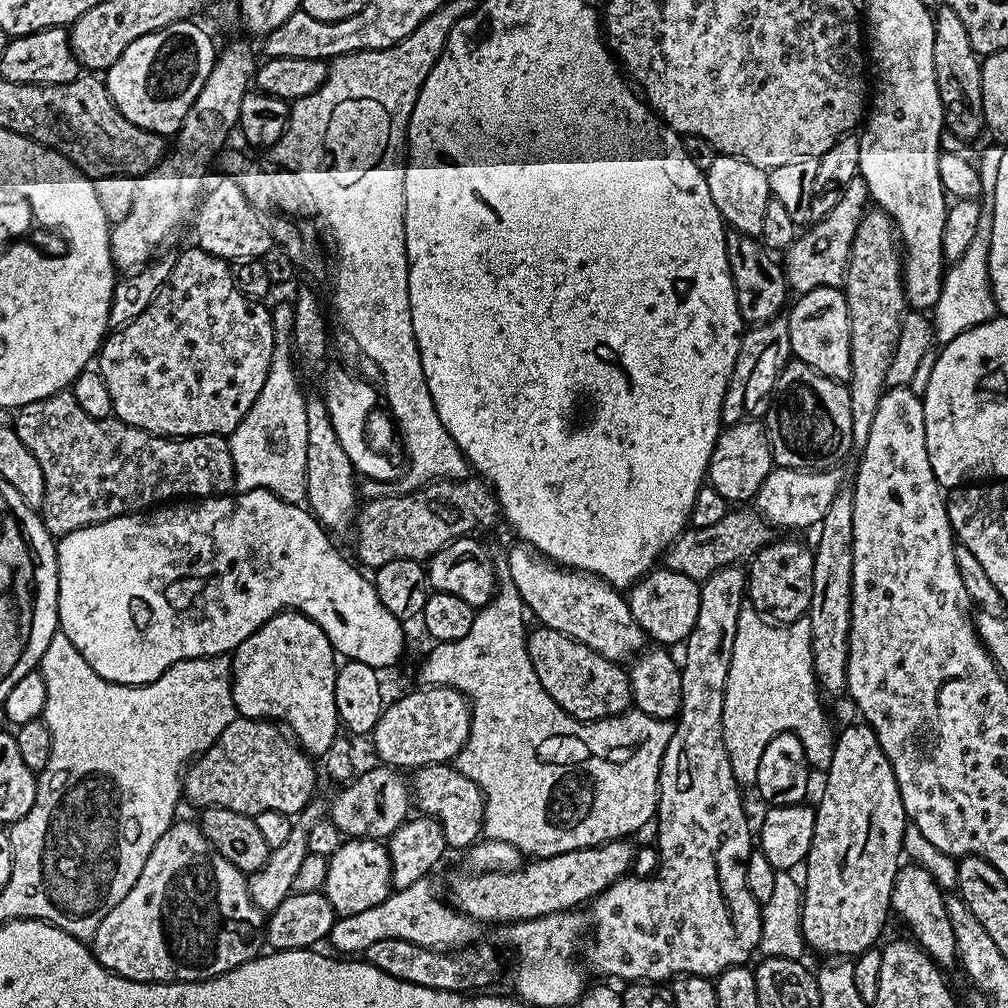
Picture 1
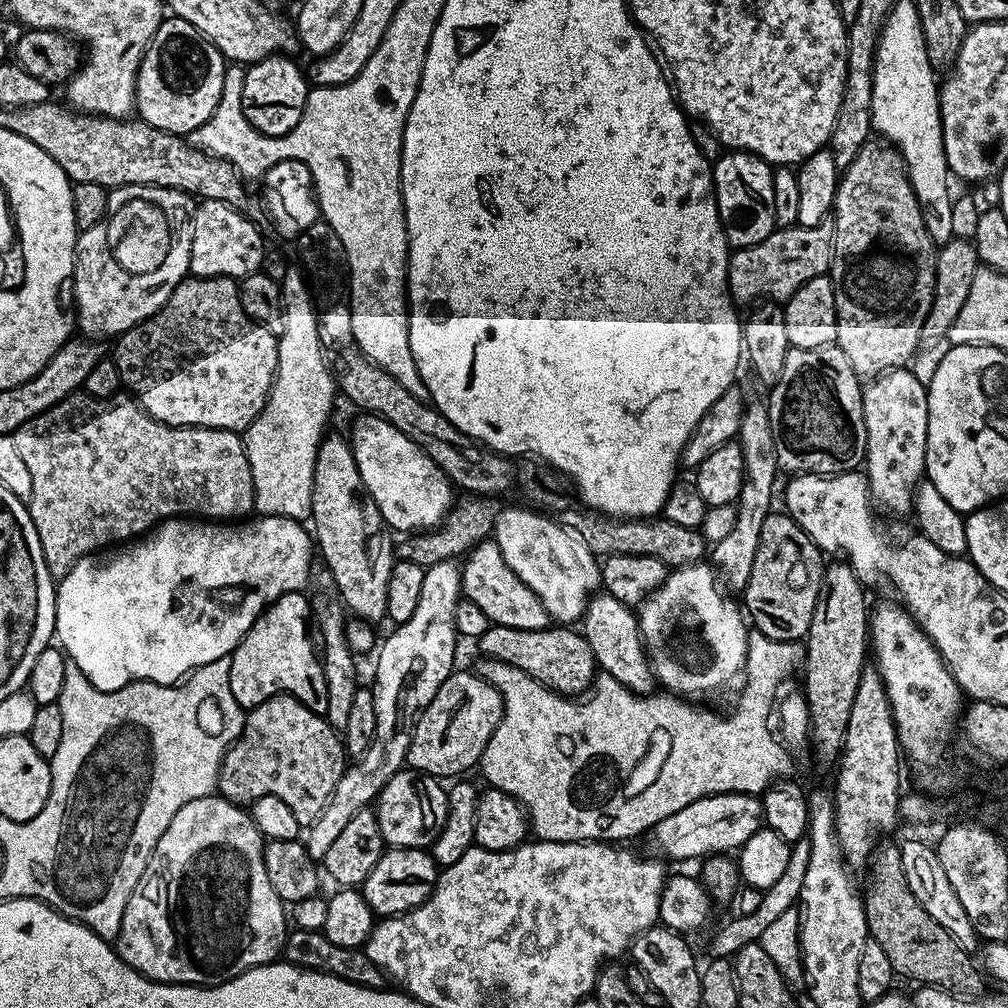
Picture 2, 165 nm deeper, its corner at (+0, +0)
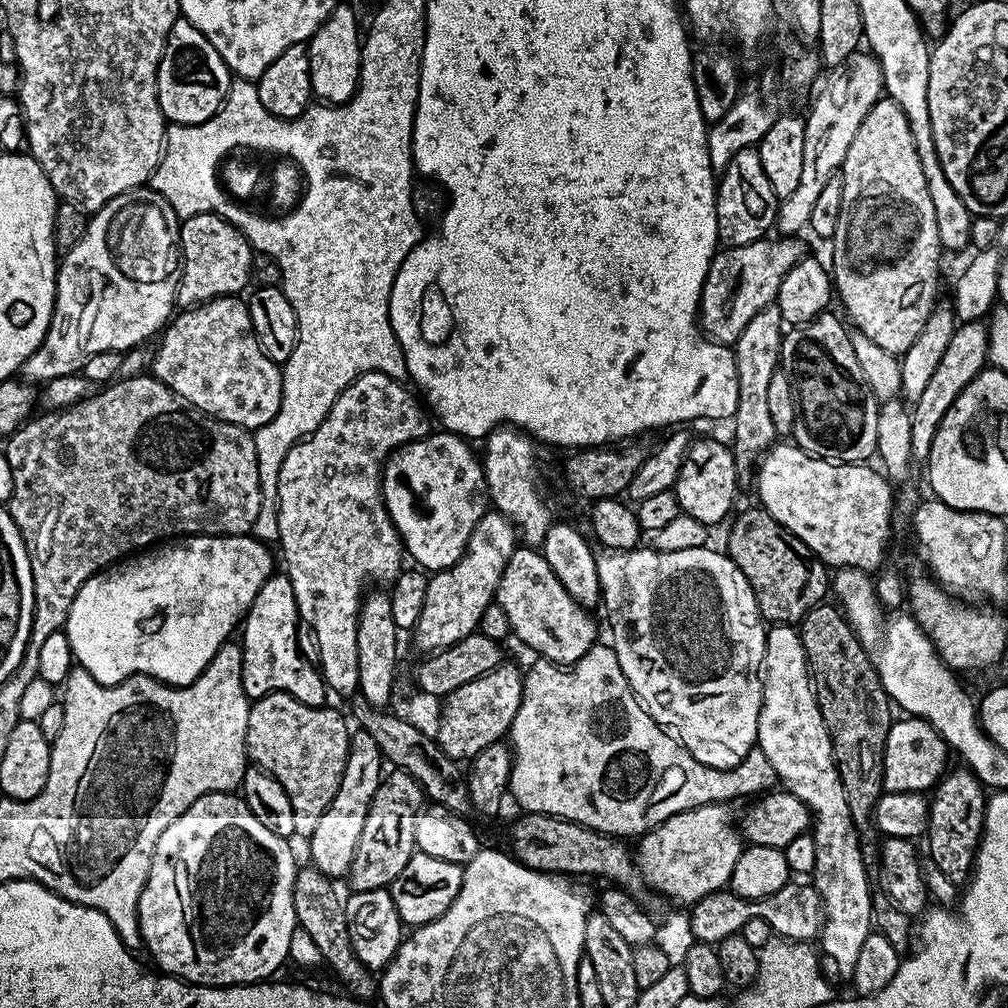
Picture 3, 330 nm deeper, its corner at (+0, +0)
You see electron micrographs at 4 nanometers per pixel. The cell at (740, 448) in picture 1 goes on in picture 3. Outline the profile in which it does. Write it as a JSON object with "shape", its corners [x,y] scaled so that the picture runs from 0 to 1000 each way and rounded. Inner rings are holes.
{"shape":[[[691,436],[684,445],[683,453],[679,455],[669,485],[676,509],[685,514],[692,514],[692,518],[703,522],[723,515],[722,507],[730,496],[730,488],[732,489],[730,449],[719,438],[718,440],[714,437]]]}

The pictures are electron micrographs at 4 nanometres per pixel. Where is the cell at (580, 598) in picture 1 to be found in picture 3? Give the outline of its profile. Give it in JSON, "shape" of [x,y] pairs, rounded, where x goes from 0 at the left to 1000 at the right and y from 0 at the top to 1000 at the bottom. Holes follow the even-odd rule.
{"shape":[[[497,423],[490,429],[485,429],[480,440],[480,452],[478,448],[478,459],[480,461],[480,477],[484,480],[484,495],[487,503],[496,508],[512,524],[515,535],[524,542],[539,541],[540,532],[544,529],[550,513],[546,505],[540,501],[536,488],[532,485],[532,452],[528,449],[530,438],[523,429],[507,423]]]}

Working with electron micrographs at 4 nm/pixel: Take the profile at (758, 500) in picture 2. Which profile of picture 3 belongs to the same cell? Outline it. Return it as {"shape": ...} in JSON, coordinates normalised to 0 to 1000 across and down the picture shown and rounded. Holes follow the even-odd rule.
{"shape":[[[770,305],[758,306],[731,335],[728,342],[730,366],[732,367],[732,403],[726,425],[725,443],[730,449],[730,471],[735,485],[745,485],[748,480],[748,465],[753,461],[757,451],[771,439],[768,427],[768,415],[764,415],[762,406],[762,385],[764,375],[774,365],[774,341],[778,337],[774,309]]]}

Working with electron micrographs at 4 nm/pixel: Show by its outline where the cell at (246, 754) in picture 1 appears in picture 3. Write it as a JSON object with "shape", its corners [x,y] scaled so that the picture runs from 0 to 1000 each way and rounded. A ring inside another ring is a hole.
{"shape":[[[266,687],[251,693],[246,703],[244,740],[247,755],[268,768],[284,784],[292,800],[294,829],[308,831],[319,808],[335,788],[345,751],[346,715],[326,700],[304,700],[286,687]]]}

